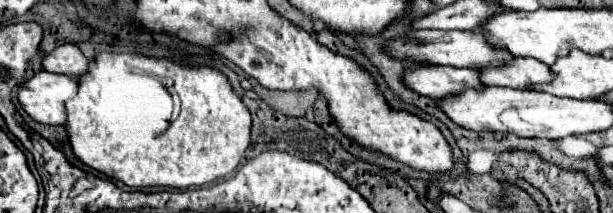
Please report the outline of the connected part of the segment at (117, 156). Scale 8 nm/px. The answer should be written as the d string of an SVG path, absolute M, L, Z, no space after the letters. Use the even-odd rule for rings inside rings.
M100 53L90 67L74 99L66 101L66 129L74 155L88 167L120 179L128 187L174 187L188 189L228 177L250 145L252 117L242 99L234 93L226 75L210 67L182 67L166 59L152 59L130 53ZM134 71L174 81L182 101L180 115L162 133L138 133L136 119L112 123L112 99L108 87L120 89Z

